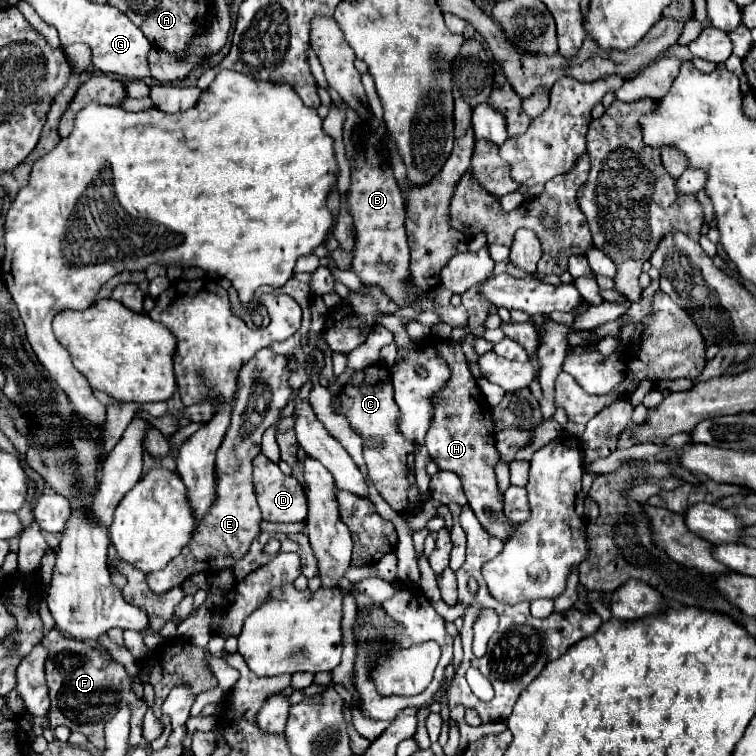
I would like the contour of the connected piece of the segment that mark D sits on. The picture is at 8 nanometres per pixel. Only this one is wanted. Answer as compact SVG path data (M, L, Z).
M264 454L254 458L254 492L268 522L304 522L308 514L306 494L294 476L286 476Z

